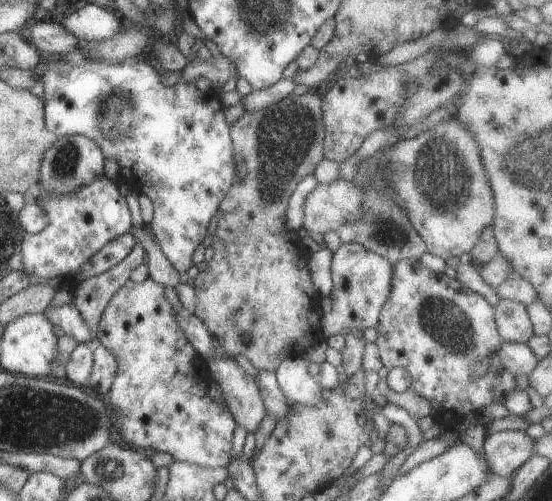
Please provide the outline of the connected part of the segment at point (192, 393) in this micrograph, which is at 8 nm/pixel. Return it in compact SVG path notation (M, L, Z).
M149 277L138 283L127 279L111 295L97 323L96 338L116 360L115 378L104 397L112 409L112 433L125 446L146 454L165 452L173 460L203 468L226 467L236 422L225 405L220 406L207 395L212 383L208 364L199 358L177 326L171 304L163 296L163 288Z

